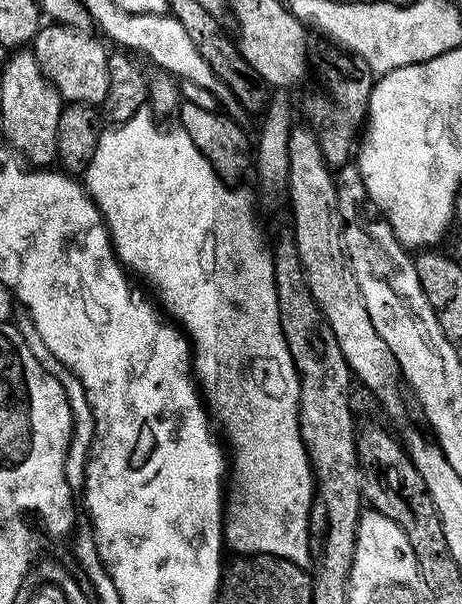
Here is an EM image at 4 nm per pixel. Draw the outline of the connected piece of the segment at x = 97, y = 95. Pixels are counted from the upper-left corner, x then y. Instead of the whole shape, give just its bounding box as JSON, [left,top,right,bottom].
[30,22,110,105]

